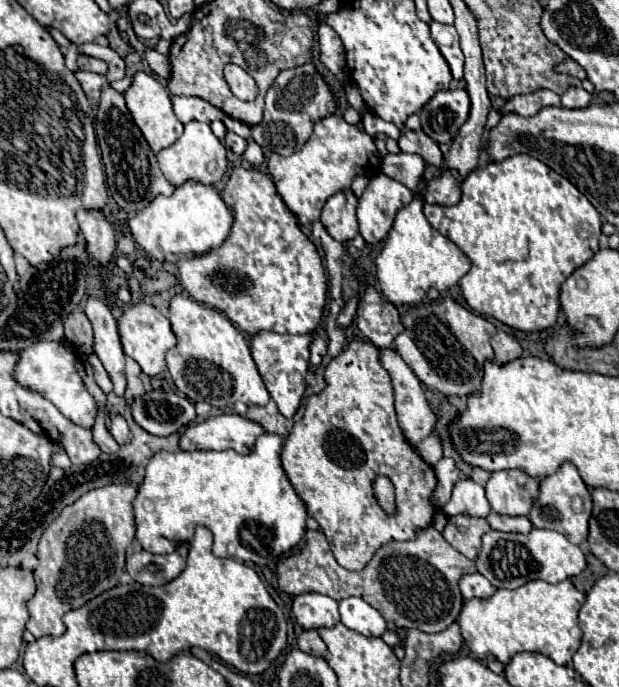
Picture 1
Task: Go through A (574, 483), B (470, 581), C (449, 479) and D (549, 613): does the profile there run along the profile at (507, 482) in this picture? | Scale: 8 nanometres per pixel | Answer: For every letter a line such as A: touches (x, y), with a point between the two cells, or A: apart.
A: touches (535, 498)
B: apart
C: apart
D: apart

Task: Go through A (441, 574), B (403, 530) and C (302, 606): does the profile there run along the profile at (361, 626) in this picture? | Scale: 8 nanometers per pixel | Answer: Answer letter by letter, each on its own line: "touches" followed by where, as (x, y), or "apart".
A: touches (368, 604)
B: apart
C: touches (338, 610)

